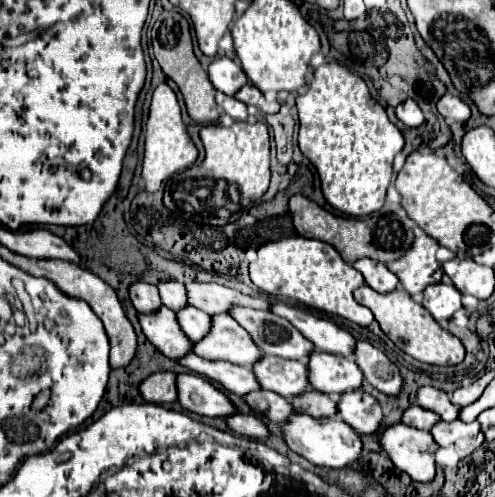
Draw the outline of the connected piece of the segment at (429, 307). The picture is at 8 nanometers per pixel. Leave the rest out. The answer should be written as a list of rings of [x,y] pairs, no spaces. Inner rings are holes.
[[[436,283],[424,289],[424,301],[422,301],[424,309],[436,319],[450,319],[460,307],[460,291],[454,285],[444,285],[444,283]]]

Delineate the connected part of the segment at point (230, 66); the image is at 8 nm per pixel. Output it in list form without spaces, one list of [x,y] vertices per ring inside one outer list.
[[[220,57],[220,59],[212,61],[208,67],[208,77],[210,77],[210,83],[214,85],[214,89],[222,91],[226,95],[234,95],[246,83],[246,75],[244,75],[241,65],[228,57]]]

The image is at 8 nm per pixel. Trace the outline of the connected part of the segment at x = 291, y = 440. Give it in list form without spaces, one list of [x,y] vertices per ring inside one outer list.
[[[292,413],[292,419],[288,419],[288,423],[282,425],[282,439],[294,453],[302,455],[304,459],[308,459],[318,467],[332,467],[332,469],[346,467],[354,463],[362,451],[360,435],[352,427],[348,427],[340,417],[314,419],[304,413]]]

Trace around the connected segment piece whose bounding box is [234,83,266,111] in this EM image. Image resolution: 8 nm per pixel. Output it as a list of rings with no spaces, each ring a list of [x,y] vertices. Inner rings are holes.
[[[246,83],[236,95],[234,95],[236,99],[240,99],[242,103],[246,103],[246,105],[256,105],[258,109],[266,109],[266,99],[264,99],[264,95],[252,85],[252,83]]]

